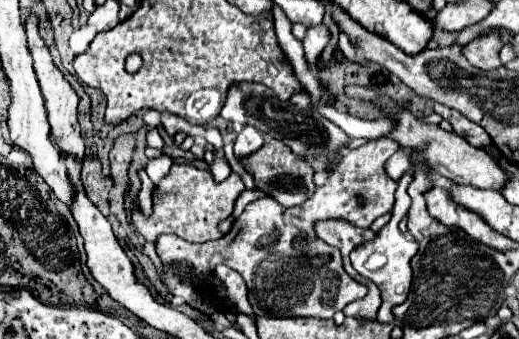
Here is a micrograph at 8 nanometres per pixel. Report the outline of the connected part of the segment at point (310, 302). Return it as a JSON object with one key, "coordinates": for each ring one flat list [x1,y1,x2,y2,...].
{"coordinates":[[376,139,358,149,348,149,342,163,328,177,328,183,306,203,284,209,278,207,274,199,256,199,232,223,232,229,216,241,192,245,178,235,158,235,156,253,162,261,162,283,170,295,180,297,202,313,224,311,224,307,208,297,206,291,198,289,208,283,216,265,226,265,242,275,248,287,248,301,256,317,332,319,336,311,342,311,348,303,362,299,368,289,342,269,340,251,320,241,312,231,312,225,314,221,338,215,358,227,370,227,376,217,388,213,394,207,398,183,388,177,384,163,396,151,398,143,390,143,390,139]]}

